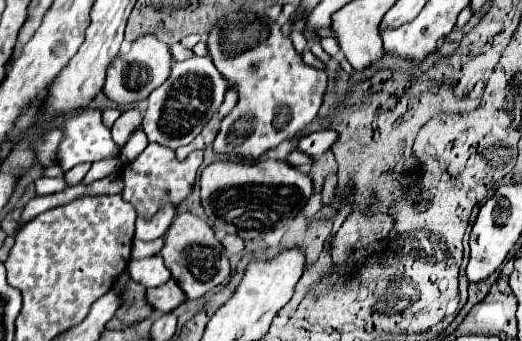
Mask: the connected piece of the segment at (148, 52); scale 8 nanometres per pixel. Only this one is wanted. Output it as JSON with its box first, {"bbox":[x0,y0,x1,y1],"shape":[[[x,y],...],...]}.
{"bbox":[104,34,174,106],"shape":[[[146,34],[146,36],[138,38],[126,54],[120,54],[116,58],[116,62],[112,62],[112,66],[108,66],[104,94],[120,106],[142,102],[148,98],[148,94],[154,88],[158,88],[162,82],[166,82],[166,78],[170,76],[172,64],[174,64],[174,56],[170,52],[170,46],[160,42],[156,36]]]}

